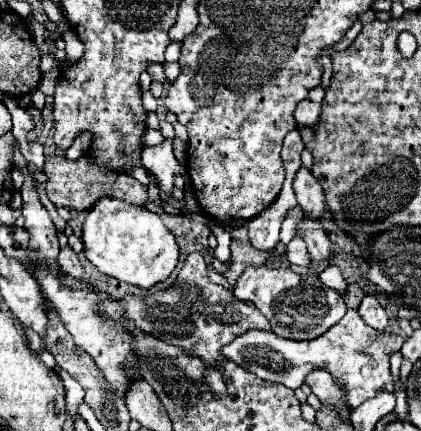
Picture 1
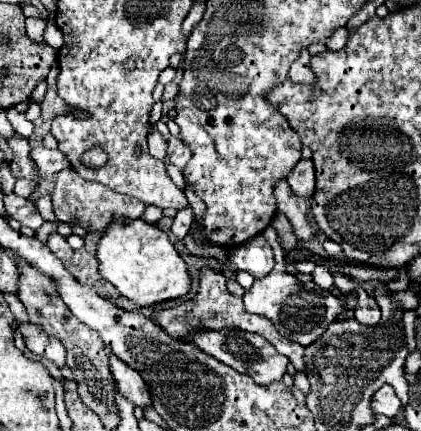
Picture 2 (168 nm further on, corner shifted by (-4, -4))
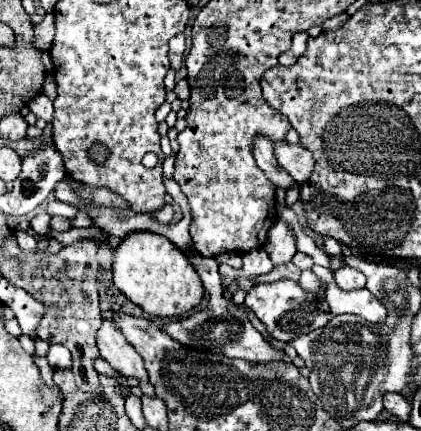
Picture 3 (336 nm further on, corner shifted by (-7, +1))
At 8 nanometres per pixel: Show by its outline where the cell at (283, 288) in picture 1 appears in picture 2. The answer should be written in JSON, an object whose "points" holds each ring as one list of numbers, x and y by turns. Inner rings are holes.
{"points":[[268,226,262,234,273,248,275,268,265,278,257,278,253,282,253,286,243,294,243,304,249,312,267,316,275,324,275,328,279,328,279,332,283,336,291,338,293,342,297,342,301,346,309,346,309,344,313,344,313,340,317,340,321,336,321,332,325,332,325,328,333,320,337,320,337,316,347,312,347,304,343,298,333,296,331,292,327,296,323,296,325,292,319,290,315,284,311,288,301,284,295,274,289,274,285,270,287,262,277,241,276,230,272,226]]}

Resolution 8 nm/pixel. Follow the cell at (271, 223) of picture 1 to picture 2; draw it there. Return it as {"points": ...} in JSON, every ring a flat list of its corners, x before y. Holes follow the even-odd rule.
{"points":[[257,234,247,244,237,246,237,252,228,256,228,261,239,270,247,270,255,278,267,276,275,264,273,262,273,248,265,240,263,234]]}

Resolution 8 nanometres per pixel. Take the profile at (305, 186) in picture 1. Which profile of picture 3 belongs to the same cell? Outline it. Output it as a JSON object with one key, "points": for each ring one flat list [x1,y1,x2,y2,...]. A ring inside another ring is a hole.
{"points":[[286,141,274,143,274,155,278,165,286,169,296,183,304,183,314,169,314,159,302,145,290,145]]}

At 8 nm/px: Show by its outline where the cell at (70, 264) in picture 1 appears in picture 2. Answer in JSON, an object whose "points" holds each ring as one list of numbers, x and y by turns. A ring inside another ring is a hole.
{"points":[[53,232,53,234,49,236,49,240,47,240,47,246,49,246,49,250,51,250,59,260,71,262,71,258,73,258,73,248,67,244,67,240,65,240,63,236,59,236,57,232]]}

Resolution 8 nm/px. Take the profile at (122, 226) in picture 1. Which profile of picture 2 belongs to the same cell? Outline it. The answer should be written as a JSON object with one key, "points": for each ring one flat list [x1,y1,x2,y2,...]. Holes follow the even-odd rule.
{"points":[[141,218,125,222,115,220,109,224,97,242,97,260,99,274,137,306,153,306,163,300,185,296,191,286,187,264,175,250,167,232,159,226,145,224]]}

